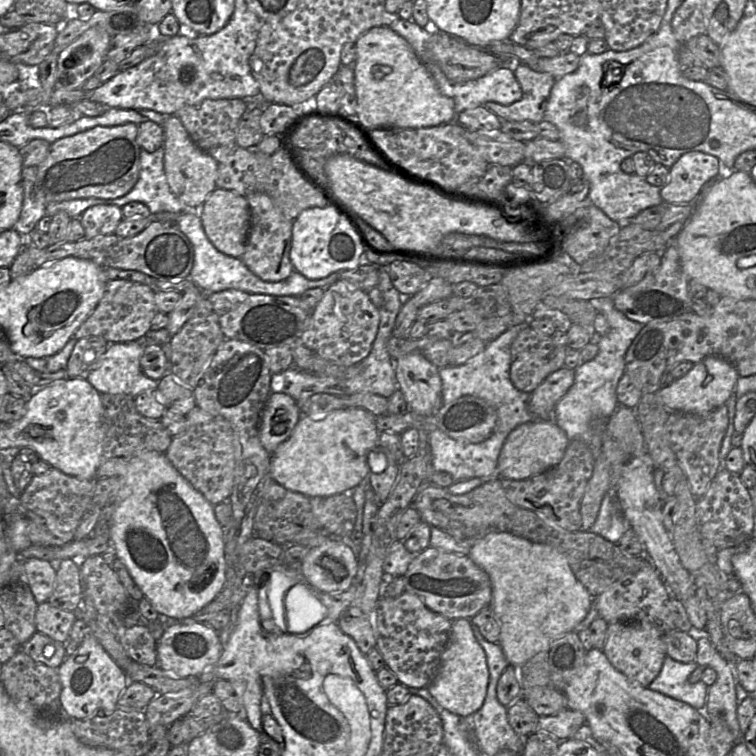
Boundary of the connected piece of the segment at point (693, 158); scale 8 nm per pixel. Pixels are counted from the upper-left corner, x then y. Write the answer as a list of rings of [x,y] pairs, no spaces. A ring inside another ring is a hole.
[[[692,151],[682,155],[669,170],[668,179],[661,187],[660,195],[663,203],[670,204],[693,204],[699,197],[706,185],[718,178],[721,169],[721,161],[713,155],[699,151]]]

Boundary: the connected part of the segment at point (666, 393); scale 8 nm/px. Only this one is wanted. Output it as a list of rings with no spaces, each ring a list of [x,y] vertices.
[[[707,356],[694,364],[687,374],[657,391],[656,395],[671,411],[706,414],[726,403],[728,398],[734,394],[738,378],[736,368],[729,361],[718,356]]]

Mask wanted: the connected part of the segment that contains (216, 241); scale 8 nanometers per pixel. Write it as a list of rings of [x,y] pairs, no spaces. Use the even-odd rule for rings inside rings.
[[[216,187],[203,203],[201,222],[208,239],[220,252],[241,258],[245,251],[250,228],[250,210],[247,198],[235,191]]]

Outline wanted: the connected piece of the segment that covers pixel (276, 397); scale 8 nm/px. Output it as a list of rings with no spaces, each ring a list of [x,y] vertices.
[[[271,393],[263,407],[259,424],[259,439],[263,447],[273,453],[290,436],[300,417],[295,399],[285,393]]]

